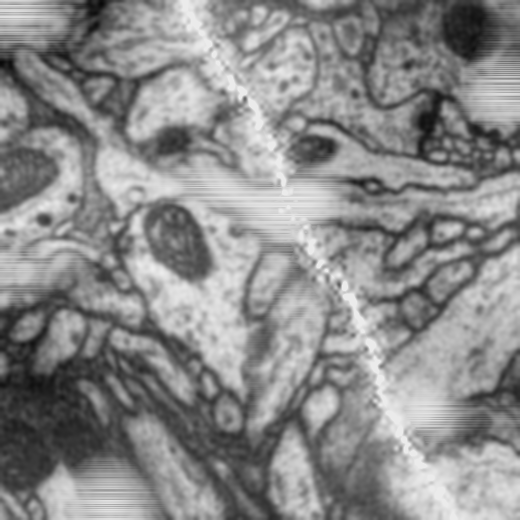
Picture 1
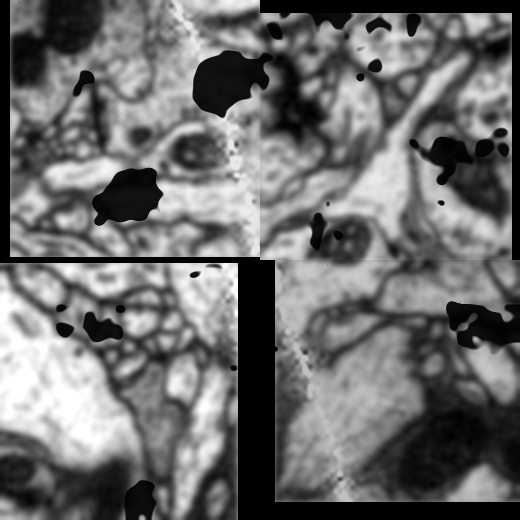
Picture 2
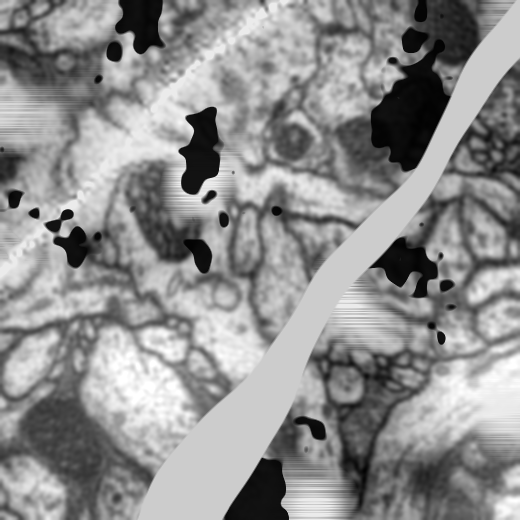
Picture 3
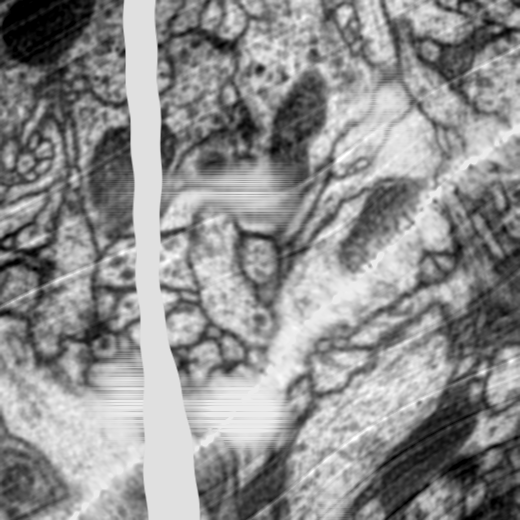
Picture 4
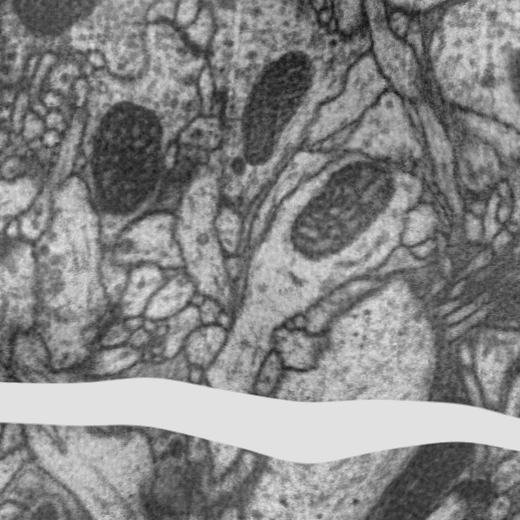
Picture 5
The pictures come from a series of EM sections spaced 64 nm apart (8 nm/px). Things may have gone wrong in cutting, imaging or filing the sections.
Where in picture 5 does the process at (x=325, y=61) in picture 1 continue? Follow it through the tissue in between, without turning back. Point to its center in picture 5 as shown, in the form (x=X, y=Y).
(x=129, y=119)

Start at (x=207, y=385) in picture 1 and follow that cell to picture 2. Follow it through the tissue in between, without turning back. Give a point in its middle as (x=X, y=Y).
(x=316, y=325)

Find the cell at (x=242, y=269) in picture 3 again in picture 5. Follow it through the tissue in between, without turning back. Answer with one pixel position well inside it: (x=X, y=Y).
(x=227, y=224)

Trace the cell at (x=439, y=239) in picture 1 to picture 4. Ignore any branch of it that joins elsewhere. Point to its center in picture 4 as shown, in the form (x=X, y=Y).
(x=33, y=236)

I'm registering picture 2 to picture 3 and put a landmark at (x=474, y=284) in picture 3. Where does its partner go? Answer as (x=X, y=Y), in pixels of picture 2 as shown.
(x=83, y=248)

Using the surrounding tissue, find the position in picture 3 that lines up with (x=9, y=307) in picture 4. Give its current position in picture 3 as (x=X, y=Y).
(x=513, y=337)

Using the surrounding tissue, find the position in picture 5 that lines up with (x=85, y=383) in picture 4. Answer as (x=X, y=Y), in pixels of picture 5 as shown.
(x=105, y=367)

